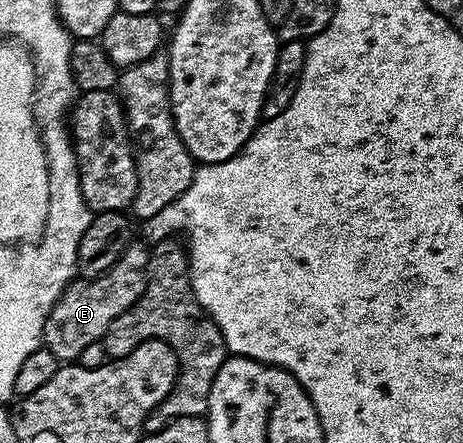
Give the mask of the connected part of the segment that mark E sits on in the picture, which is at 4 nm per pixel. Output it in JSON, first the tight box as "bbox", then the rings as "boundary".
{"bbox":[42,242,150,362],"boundary":[[[131,242],[116,266],[112,266],[112,270],[91,280],[78,278],[70,283],[62,291],[62,297],[54,303],[44,322],[42,344],[45,348],[59,362],[74,362],[86,347],[99,343],[111,322],[120,318],[120,314],[128,311],[141,298],[142,291],[146,288],[149,261],[150,248]]]}

